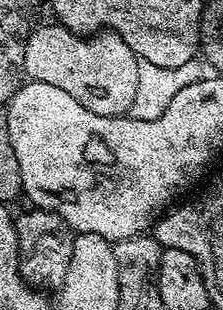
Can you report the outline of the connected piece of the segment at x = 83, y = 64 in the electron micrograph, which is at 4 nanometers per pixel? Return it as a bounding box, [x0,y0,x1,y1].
[24,22,140,116]

